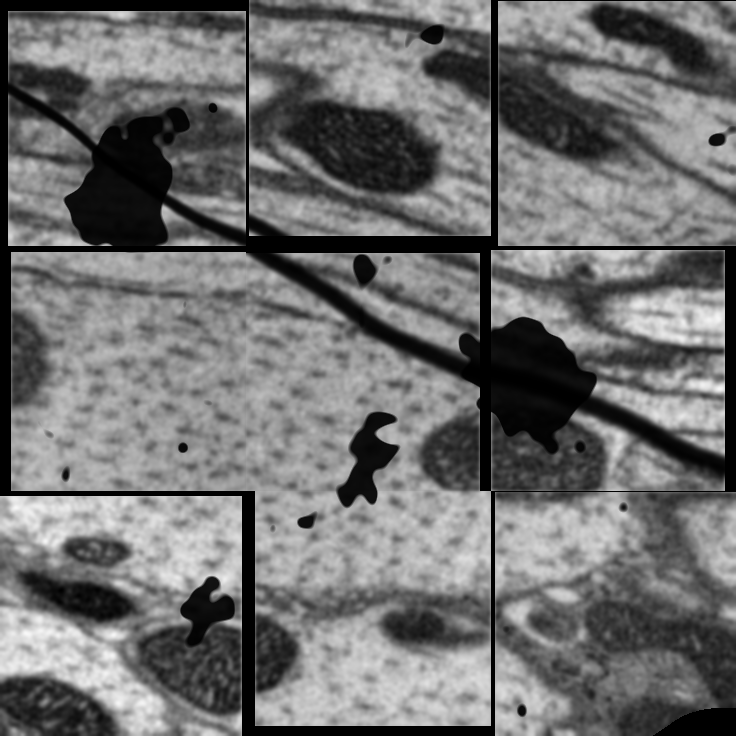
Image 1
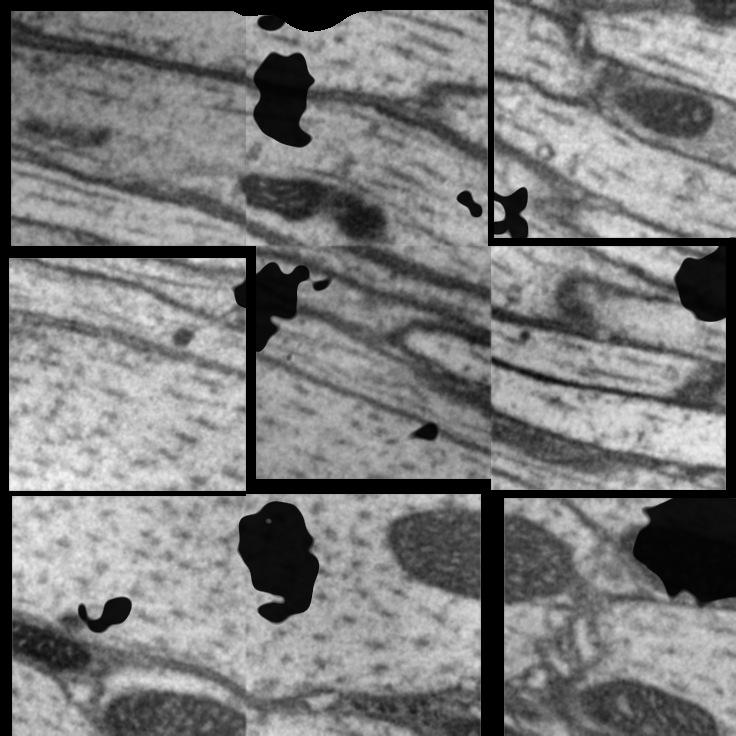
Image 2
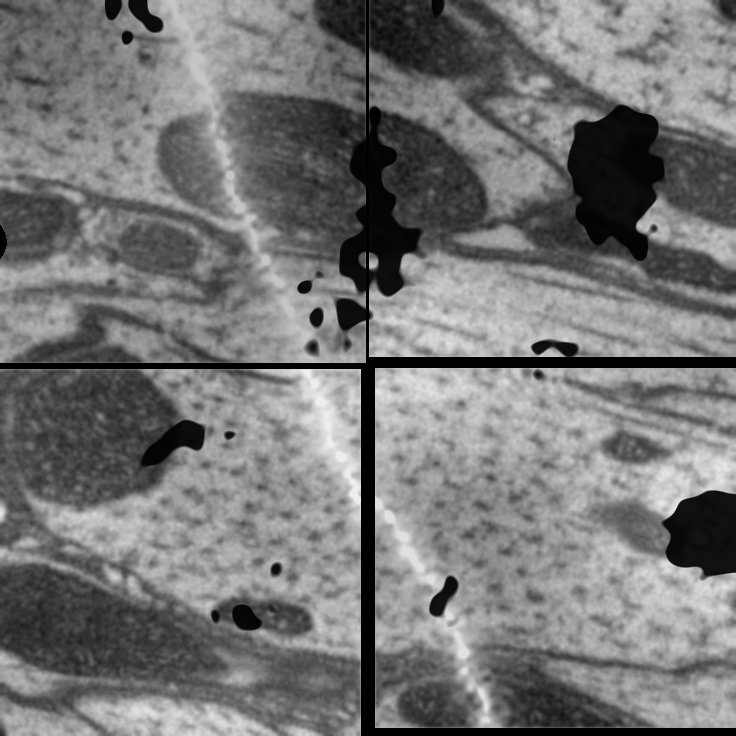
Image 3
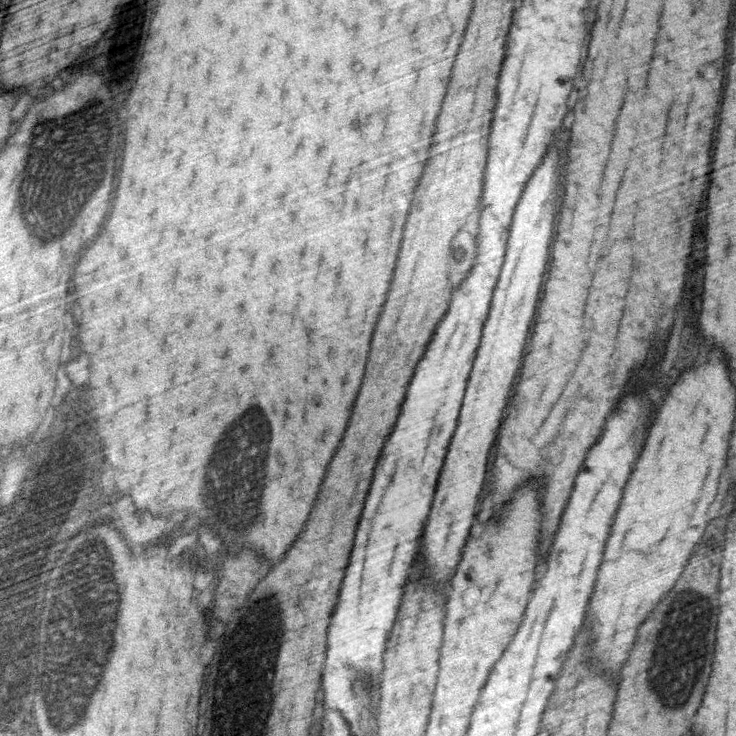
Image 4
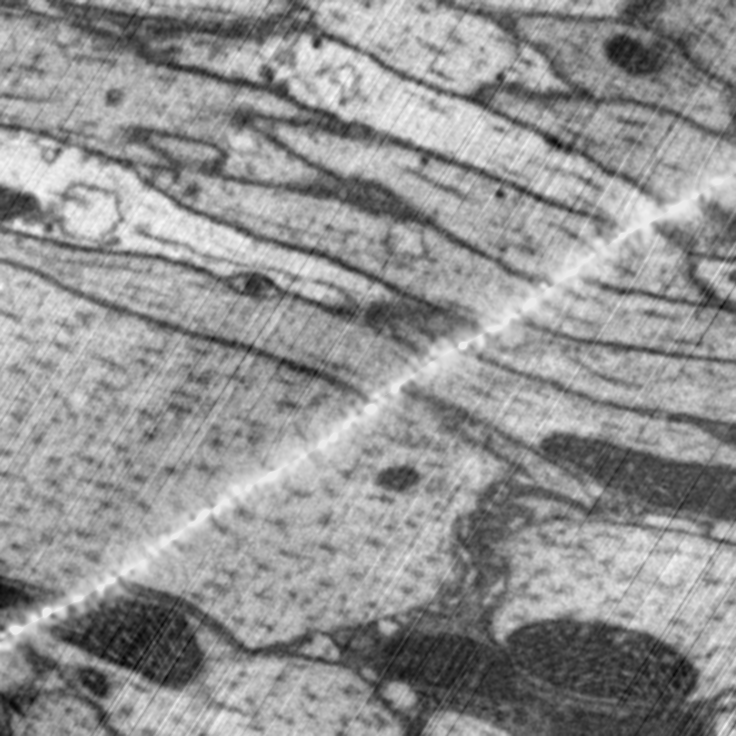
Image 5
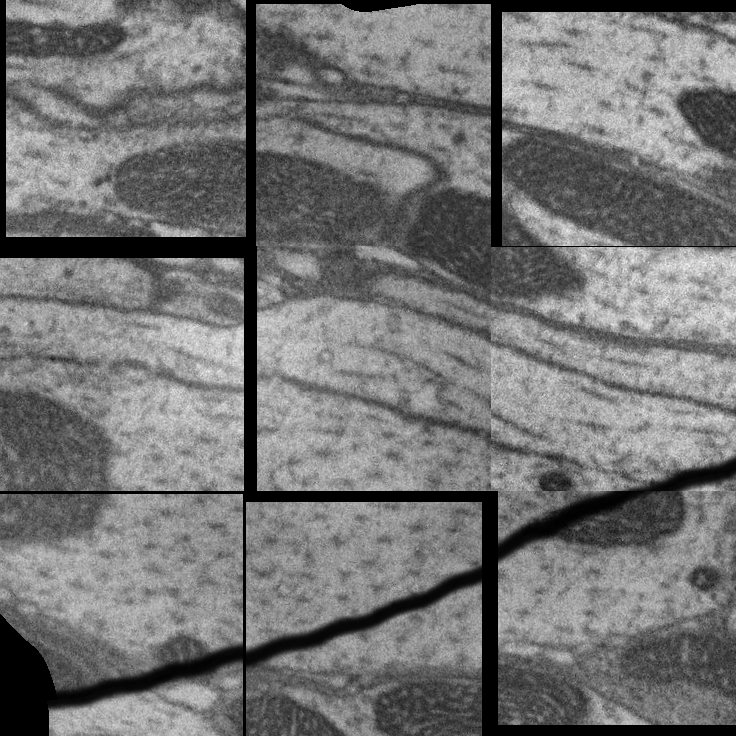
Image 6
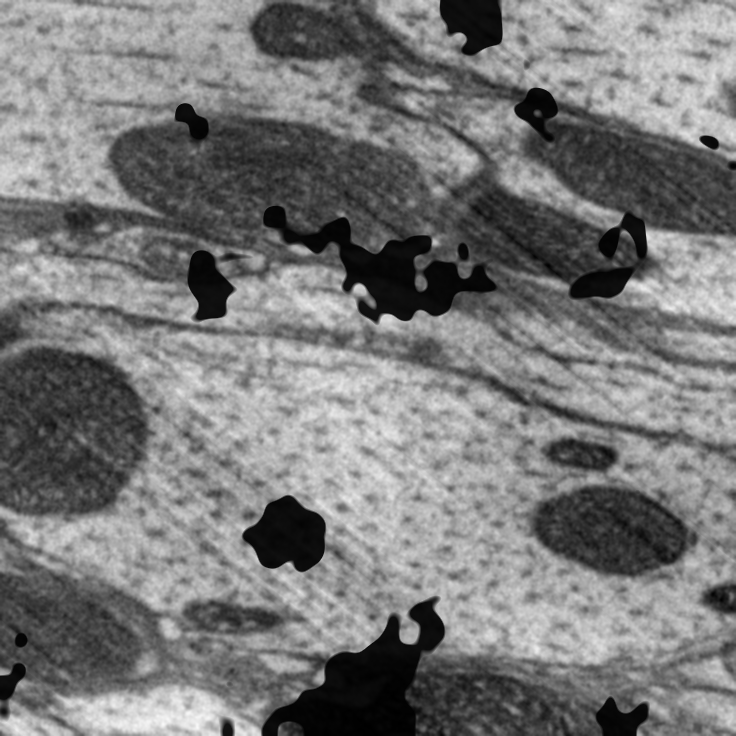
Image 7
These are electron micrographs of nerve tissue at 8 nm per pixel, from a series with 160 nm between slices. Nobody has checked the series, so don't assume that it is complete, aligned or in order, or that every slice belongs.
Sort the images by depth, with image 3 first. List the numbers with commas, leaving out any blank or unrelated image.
3, 7, 6, 1, 2, 4, 5

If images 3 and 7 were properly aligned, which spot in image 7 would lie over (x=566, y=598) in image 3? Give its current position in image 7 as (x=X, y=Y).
(x=576, y=611)

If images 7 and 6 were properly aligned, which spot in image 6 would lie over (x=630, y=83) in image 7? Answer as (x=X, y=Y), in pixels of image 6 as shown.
(x=642, y=115)

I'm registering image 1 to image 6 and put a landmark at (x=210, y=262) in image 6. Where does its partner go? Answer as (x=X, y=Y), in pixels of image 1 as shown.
(x=186, y=196)

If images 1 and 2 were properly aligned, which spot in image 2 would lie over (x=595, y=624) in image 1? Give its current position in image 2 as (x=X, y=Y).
(x=589, y=733)

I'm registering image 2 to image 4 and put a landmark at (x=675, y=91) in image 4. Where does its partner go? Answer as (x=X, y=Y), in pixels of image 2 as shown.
(x=98, y=95)

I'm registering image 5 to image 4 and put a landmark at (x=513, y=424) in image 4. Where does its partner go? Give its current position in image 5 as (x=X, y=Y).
(x=420, y=228)

